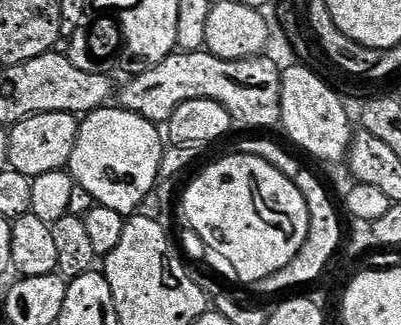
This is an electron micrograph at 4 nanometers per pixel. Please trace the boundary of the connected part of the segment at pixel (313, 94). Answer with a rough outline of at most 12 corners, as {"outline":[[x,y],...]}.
{"outline":[[308,66],[281,72],[280,129],[318,161],[347,156],[355,126]]}

